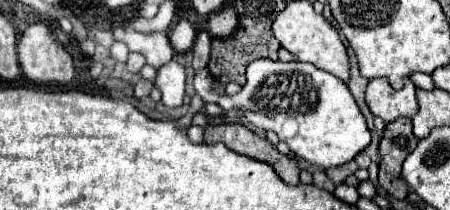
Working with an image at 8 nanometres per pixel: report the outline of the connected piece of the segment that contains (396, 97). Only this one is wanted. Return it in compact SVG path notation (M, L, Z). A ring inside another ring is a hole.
M373 78L367 84L367 106L373 116L383 118L383 122L393 122L399 116L413 116L417 112L415 86L405 80L401 90L395 90L387 78Z

